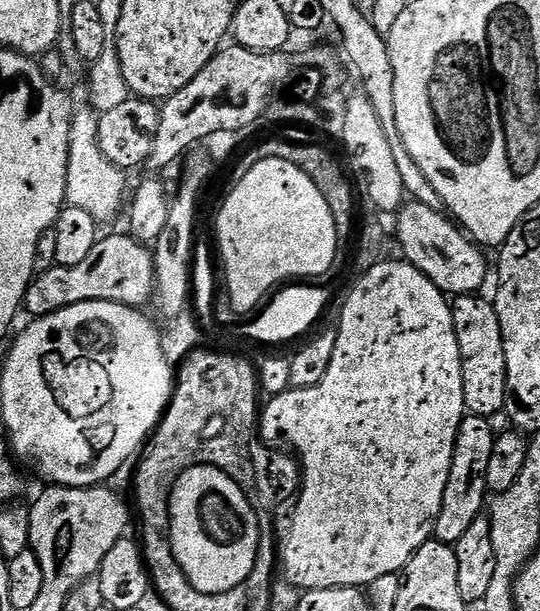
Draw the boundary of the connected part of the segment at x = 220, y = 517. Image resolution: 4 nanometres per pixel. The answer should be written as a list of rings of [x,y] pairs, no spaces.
[[[198,465],[188,467],[177,476],[169,496],[169,540],[176,561],[185,574],[185,582],[203,594],[224,593],[236,587],[244,587],[248,575],[255,566],[255,557],[260,547],[260,527],[254,500],[248,499],[218,467]]]

